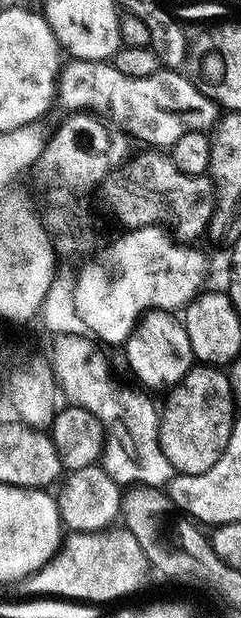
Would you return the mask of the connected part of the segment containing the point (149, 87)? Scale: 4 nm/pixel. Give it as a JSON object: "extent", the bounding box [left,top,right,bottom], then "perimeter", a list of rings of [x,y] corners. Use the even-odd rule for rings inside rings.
{"extent":[57,59,220,147],"perimeter":[[[71,59],[71,69],[66,69],[67,73],[59,69],[57,79],[63,85],[57,89],[57,101],[65,110],[68,105],[71,108],[68,114],[86,113],[102,119],[108,126],[120,129],[123,133],[128,133],[131,137],[136,137],[139,141],[144,141],[147,147],[169,147],[181,139],[181,135],[186,133],[201,133],[210,130],[220,116],[220,106],[214,101],[210,101],[206,95],[200,91],[189,77],[182,72],[171,67],[160,67],[153,75],[145,75],[141,79],[132,79],[130,75],[121,75],[117,67],[105,61],[90,61],[89,59]]]}

